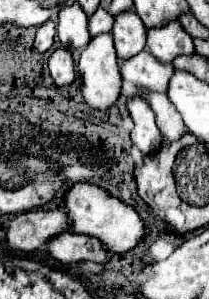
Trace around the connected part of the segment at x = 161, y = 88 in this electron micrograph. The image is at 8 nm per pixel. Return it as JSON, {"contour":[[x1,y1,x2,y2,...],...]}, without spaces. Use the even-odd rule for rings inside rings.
{"contour":[[143,49,135,57,121,61,121,75,125,81,135,83,139,89,167,93,167,85,173,75,173,65,157,61,147,49]]}

